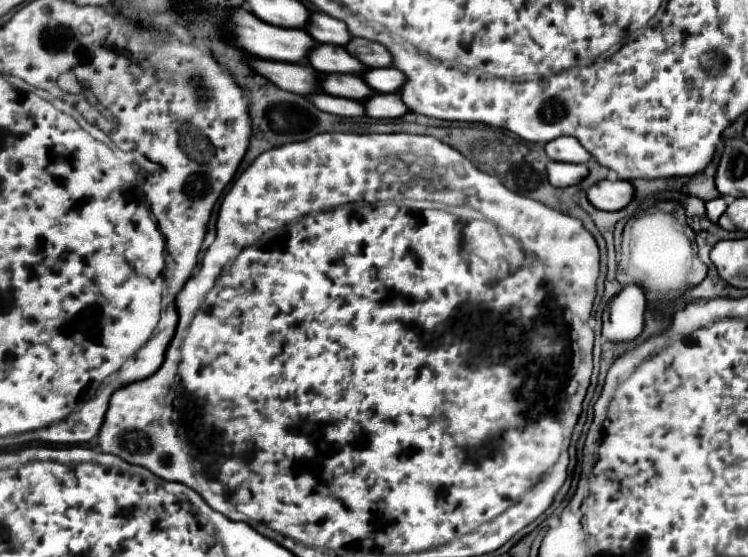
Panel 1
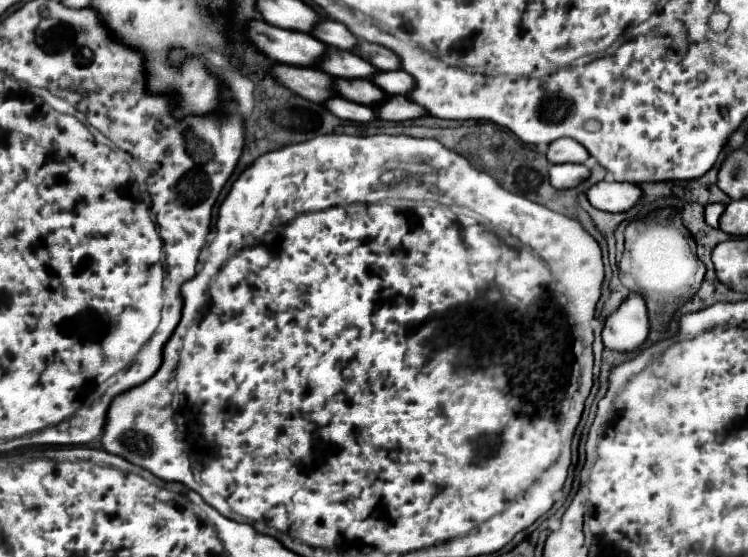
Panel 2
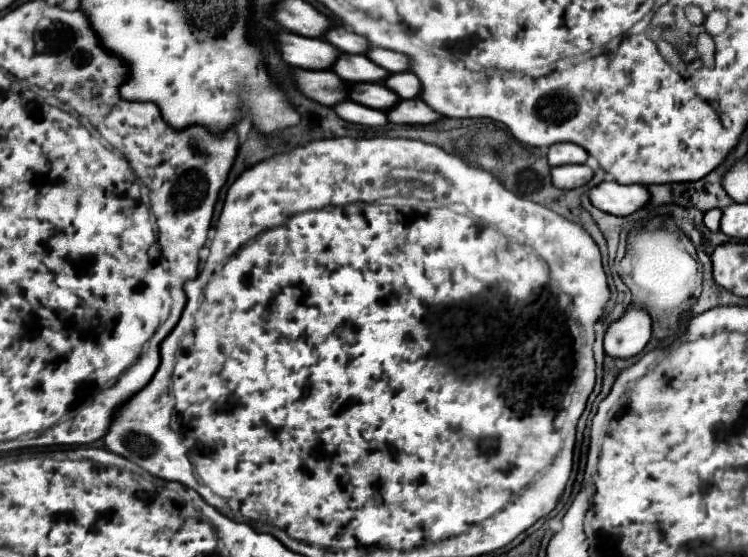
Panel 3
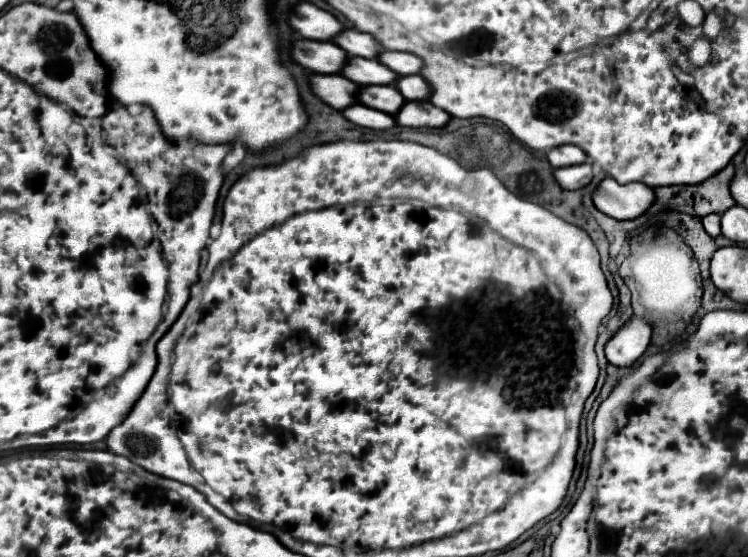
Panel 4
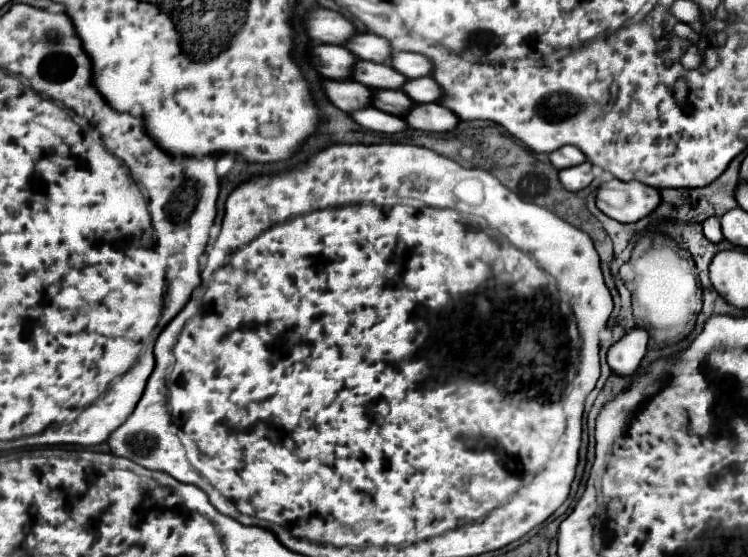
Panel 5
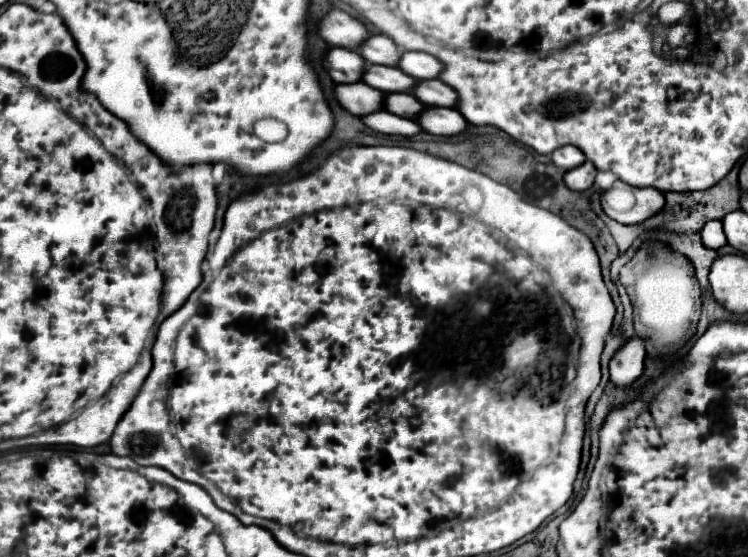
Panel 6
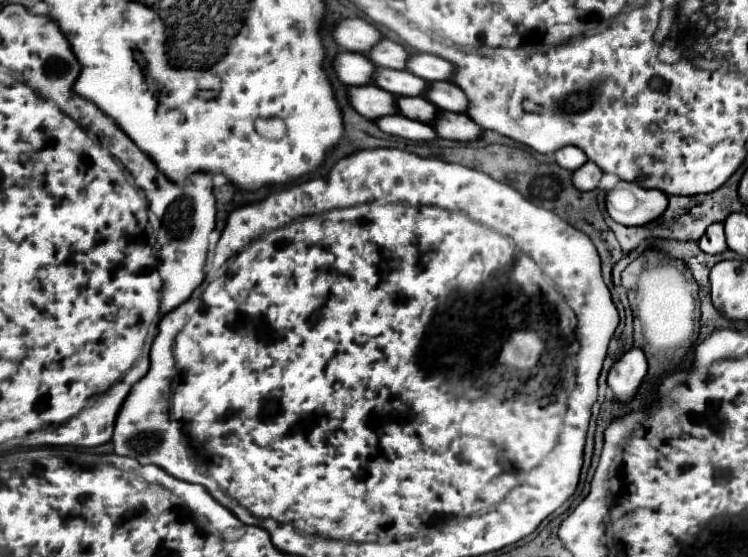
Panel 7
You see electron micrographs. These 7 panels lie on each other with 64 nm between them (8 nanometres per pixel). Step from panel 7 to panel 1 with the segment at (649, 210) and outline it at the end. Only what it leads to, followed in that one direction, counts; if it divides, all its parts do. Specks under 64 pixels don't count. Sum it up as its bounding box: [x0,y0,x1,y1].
[588,180,634,210]

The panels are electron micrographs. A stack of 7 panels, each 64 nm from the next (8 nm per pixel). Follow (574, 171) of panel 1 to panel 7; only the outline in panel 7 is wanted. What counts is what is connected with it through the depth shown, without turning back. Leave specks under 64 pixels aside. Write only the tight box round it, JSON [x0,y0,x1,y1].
[572,162,602,190]

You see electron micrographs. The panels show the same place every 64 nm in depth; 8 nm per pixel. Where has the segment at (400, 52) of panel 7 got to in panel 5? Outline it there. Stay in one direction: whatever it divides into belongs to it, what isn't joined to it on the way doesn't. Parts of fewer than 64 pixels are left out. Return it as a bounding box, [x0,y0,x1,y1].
[344,32,392,62]

